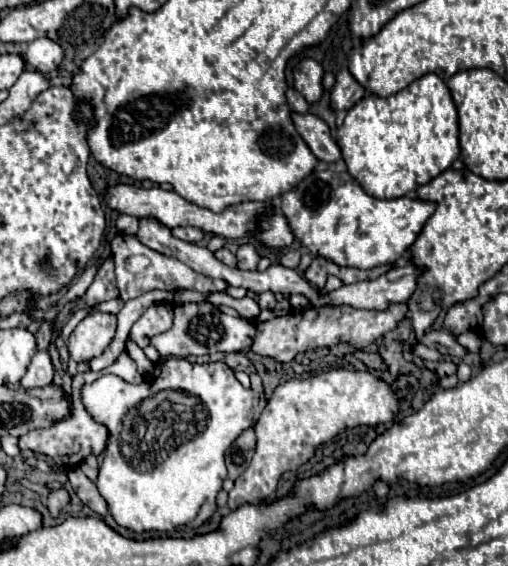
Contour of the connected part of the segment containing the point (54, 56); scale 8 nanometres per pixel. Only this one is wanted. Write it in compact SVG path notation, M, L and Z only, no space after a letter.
M38 38L38 40L34 40L26 46L24 58L32 68L36 68L38 72L48 74L48 72L52 72L60 66L60 62L64 58L64 52L50 38Z

